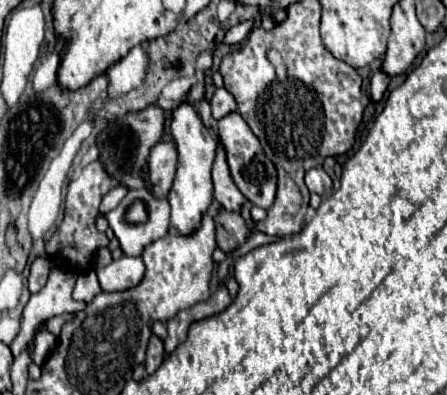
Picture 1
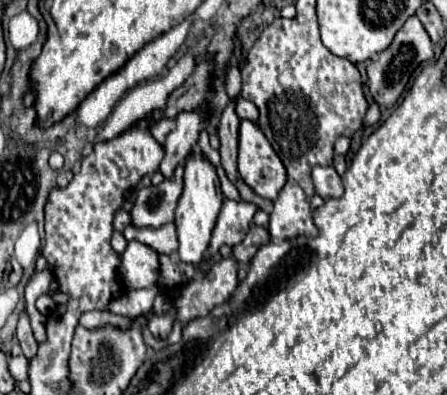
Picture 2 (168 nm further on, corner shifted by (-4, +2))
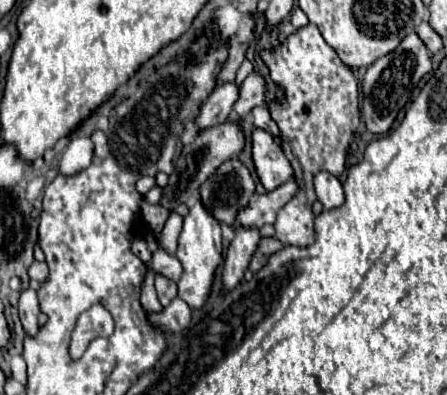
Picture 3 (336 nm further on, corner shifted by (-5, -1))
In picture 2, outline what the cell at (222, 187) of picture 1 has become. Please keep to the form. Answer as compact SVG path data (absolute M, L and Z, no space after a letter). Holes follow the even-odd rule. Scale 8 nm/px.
M233 98L227 104L217 128L219 140L221 140L221 148L219 148L221 164L231 182L235 182L237 178L237 140L239 140L239 122L241 122L235 108L237 108L237 98Z

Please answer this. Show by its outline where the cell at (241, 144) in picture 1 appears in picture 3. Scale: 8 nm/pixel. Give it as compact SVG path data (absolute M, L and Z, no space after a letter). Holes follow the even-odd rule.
M262 129L252 131L252 161L260 183L266 191L274 191L292 179L290 161L284 157L274 137Z

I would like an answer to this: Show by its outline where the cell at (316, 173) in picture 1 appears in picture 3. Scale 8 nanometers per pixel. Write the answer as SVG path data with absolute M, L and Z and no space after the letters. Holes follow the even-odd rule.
M318 171L314 175L314 189L316 189L318 201L324 205L324 209L334 209L344 203L342 183L328 171Z

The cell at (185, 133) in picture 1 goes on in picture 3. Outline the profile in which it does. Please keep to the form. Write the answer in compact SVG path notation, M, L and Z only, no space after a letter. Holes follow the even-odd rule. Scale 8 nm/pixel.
M196 201L188 215L184 217L184 227L178 239L178 253L176 253L178 261L184 267L182 277L178 279L178 297L184 299L192 309L198 309L204 305L210 287L212 287L212 279L214 279L214 271L218 267L218 263L222 261L222 231L220 231L220 221L214 219L214 215L210 215L210 211L206 211L206 207L202 207L202 201Z

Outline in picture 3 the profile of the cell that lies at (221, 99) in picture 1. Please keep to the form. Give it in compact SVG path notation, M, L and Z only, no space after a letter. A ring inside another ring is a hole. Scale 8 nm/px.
M254 107L252 117L254 117L254 127L260 127L260 129L272 133L274 137L278 135L278 125L272 121L272 117L270 117L266 107Z

